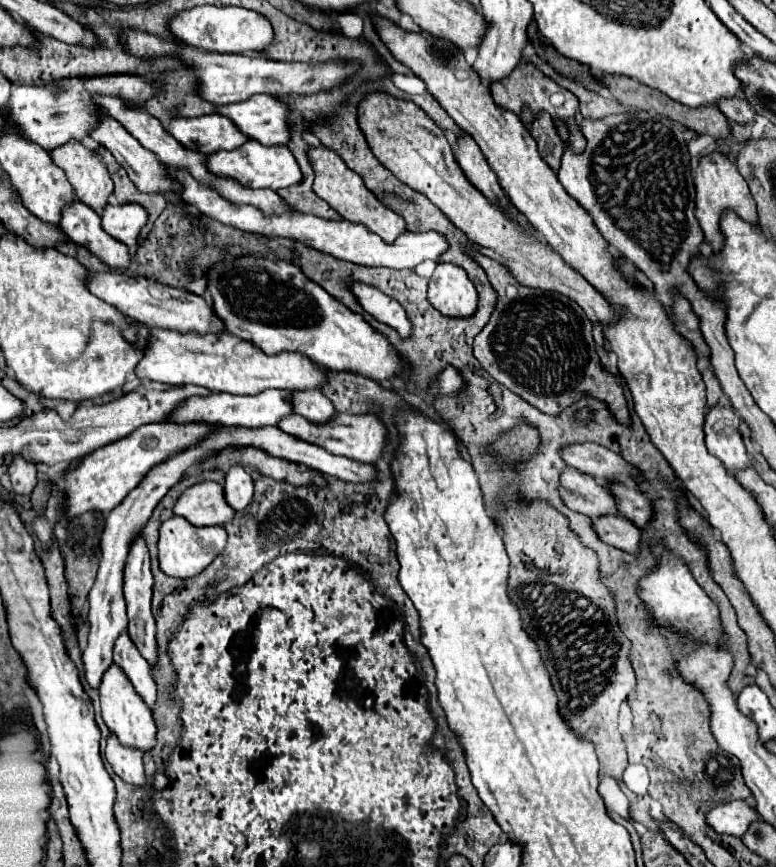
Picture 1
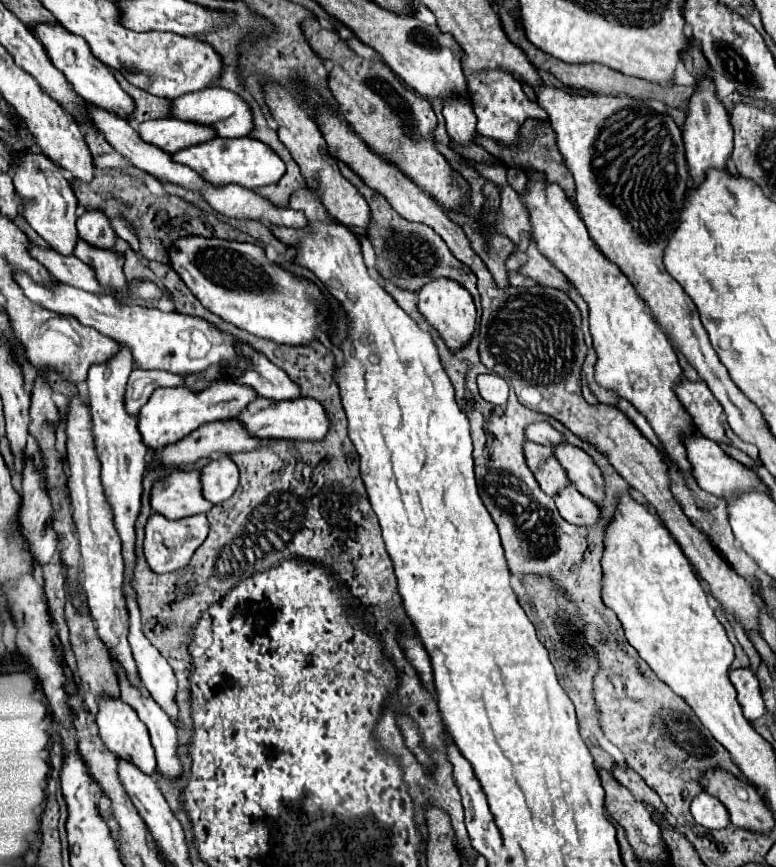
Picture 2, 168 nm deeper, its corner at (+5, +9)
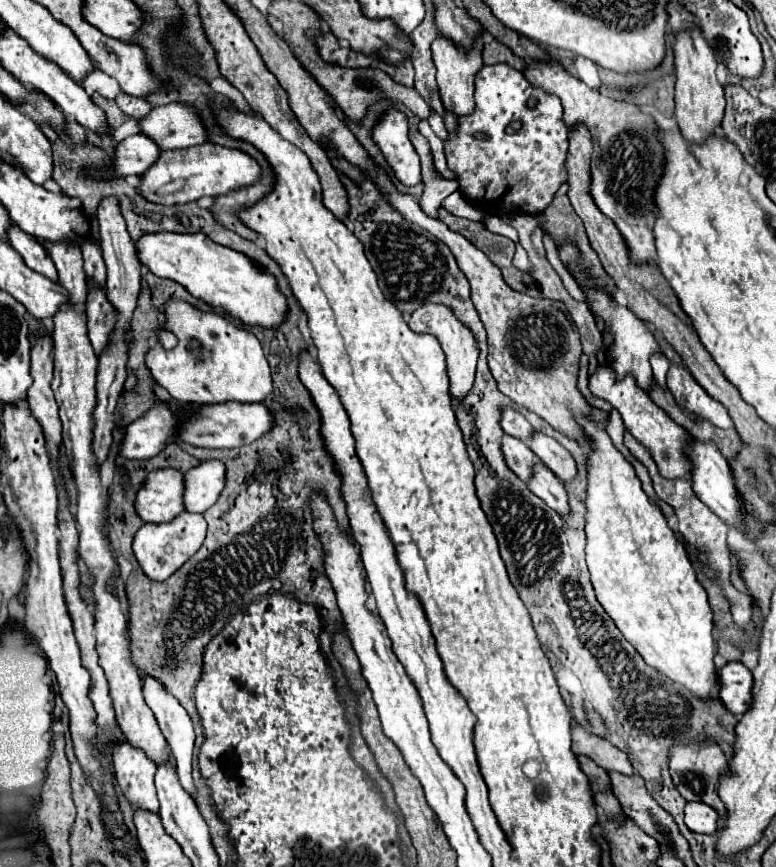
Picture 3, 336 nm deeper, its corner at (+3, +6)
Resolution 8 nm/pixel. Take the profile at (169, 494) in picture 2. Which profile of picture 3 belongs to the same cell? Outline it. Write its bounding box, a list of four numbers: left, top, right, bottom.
[136,469,184,523]

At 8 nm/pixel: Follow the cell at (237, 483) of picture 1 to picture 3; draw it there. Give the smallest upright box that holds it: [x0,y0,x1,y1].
[184,461,224,513]

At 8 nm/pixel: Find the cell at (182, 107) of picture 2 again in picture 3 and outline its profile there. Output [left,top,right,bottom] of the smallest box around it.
[138,103,206,151]

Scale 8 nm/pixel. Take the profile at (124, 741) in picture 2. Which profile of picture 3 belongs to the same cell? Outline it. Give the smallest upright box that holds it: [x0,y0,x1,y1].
[114,741,158,813]

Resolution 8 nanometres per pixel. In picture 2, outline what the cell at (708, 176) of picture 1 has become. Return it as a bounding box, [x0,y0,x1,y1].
[684,80,734,186]

